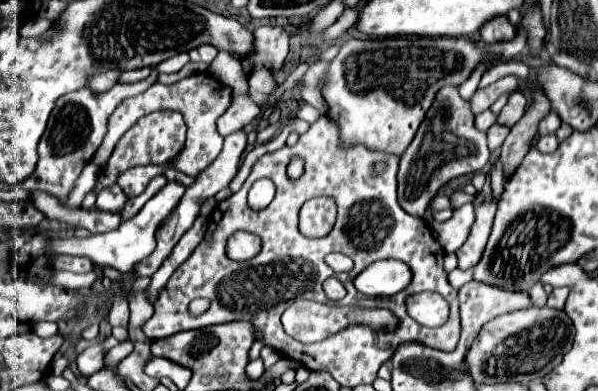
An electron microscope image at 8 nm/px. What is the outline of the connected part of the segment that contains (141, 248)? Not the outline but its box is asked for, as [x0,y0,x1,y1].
[52,182,184,274]

